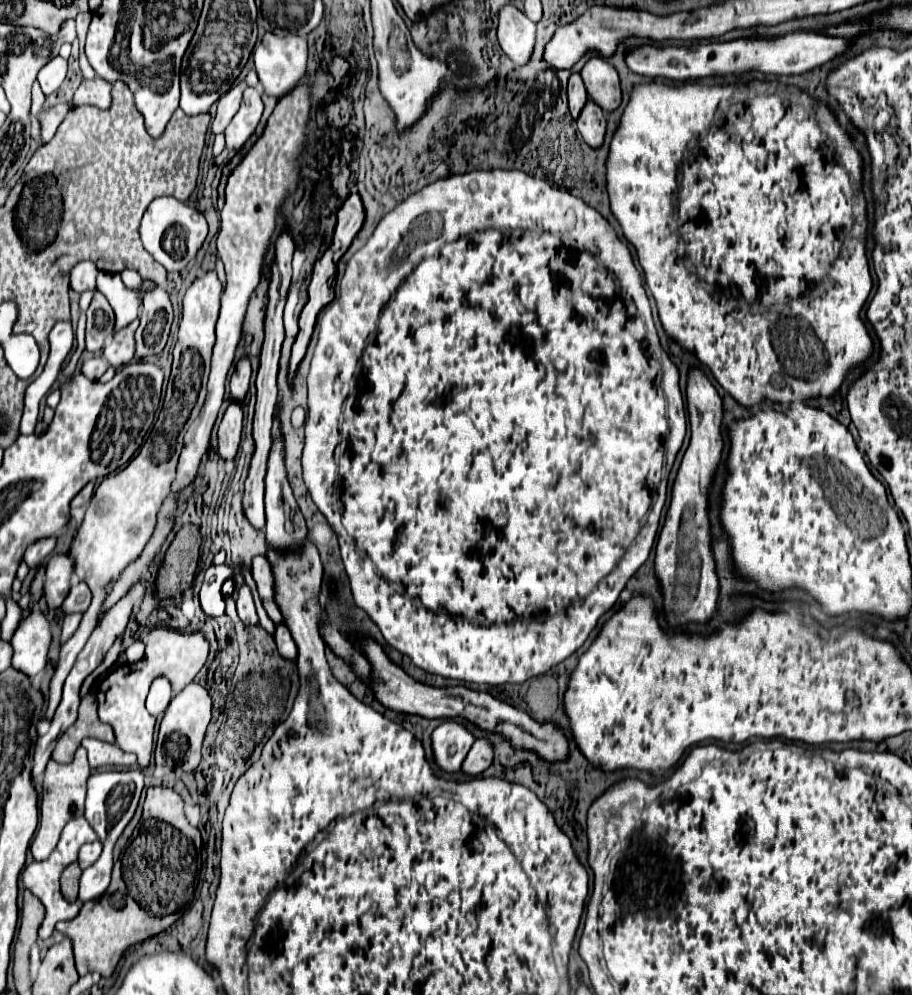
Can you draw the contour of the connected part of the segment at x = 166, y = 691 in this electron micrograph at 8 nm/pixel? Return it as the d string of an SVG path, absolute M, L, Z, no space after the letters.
M157 676L151 684L151 690L149 690L149 696L147 696L147 710L153 714L153 716L159 716L165 712L165 706L171 702L171 684L165 676Z

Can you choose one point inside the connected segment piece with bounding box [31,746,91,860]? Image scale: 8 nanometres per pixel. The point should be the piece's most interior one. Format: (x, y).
(64, 787)

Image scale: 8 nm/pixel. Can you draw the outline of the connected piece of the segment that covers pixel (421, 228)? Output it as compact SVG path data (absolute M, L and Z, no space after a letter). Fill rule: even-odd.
M473 170L465 176L443 178L435 184L429 184L423 190L411 194L407 200L403 200L395 210L391 210L377 224L377 228L375 228L373 236L367 240L367 244L361 250L357 250L353 254L353 258L347 262L347 270L345 270L345 276L341 280L339 300L331 304L331 308L325 312L325 316L321 320L319 342L317 342L315 356L311 360L311 370L309 370L309 376L307 376L309 414L307 414L307 422L305 422L303 480L307 484L307 490L313 498L313 502L317 504L317 508L323 512L323 516L327 518L327 522L331 524L331 528L339 536L341 558L343 558L343 564L345 564L345 572L349 576L349 584L351 584L351 590L353 590L355 604L363 608L370 618L373 618L373 622L379 627L390 646L409 656L417 668L423 668L425 672L439 674L439 676L445 676L445 678L455 678L455 680L475 682L475 684L493 684L493 686L495 684L507 684L507 682L521 684L521 682L525 682L533 676L545 674L549 668L563 662L567 656L571 656L575 650L579 650L585 644L585 640L589 638L597 620L617 602L627 580L648 559L656 541L661 512L665 503L661 503L661 500L655 500L655 506L651 506L651 502L653 502L655 490L659 488L659 482L661 482L663 456L666 460L665 470L669 473L687 432L687 410L685 410L679 387L679 378L677 366L661 350L649 299L643 287L642 278L639 276L635 264L633 264L629 248L617 238L611 224L595 208L587 206L581 198L569 194L567 190L551 190L551 186L545 180L535 178L527 172L519 172L519 170ZM353 378L355 378L355 402L351 406L353 410L347 414L347 424L345 424L347 436L349 436L349 450L339 462L339 482L337 482L338 466L334 460L334 450L339 442L339 416L341 416L341 410L343 410L343 403L352 389Z

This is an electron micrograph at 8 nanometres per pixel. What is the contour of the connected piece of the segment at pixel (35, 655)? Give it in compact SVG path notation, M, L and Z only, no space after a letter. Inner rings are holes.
M39 608L31 610L19 624L11 646L15 650L13 668L23 670L31 678L39 674L47 664L47 652L51 646L51 622L47 614Z

